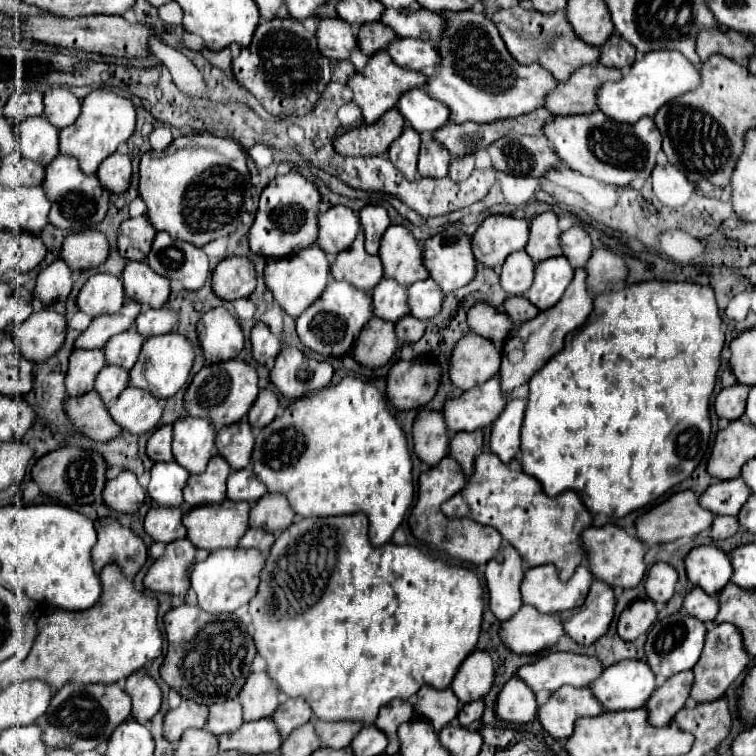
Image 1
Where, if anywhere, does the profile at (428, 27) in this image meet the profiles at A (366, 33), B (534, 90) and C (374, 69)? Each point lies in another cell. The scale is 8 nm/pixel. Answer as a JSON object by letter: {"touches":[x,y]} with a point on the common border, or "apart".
{"A":{"touches":[390,28]},"B":{"touches":[444,28]},"C":"apart"}

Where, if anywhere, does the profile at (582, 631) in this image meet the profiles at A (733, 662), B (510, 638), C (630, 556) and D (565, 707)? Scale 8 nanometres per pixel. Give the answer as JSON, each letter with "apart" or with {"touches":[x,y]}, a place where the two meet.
{"A":"apart","B":{"touches":[561,624]},"C":{"touches":[604,582]},"D":"apart"}

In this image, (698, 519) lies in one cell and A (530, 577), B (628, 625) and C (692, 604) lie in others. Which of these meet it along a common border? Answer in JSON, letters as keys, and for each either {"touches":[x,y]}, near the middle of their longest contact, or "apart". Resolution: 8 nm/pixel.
{"A":"apart","B":"apart","C":"apart"}

